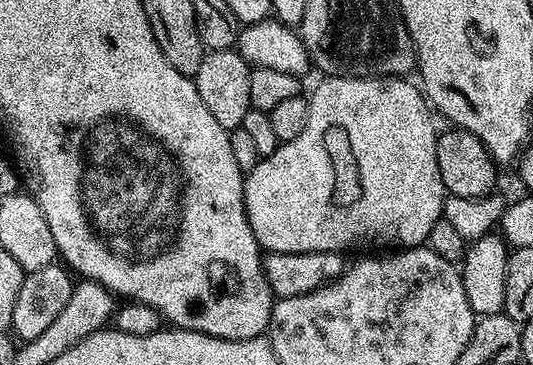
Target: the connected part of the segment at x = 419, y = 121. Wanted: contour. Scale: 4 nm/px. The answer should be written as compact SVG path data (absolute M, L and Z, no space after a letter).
M326 76L323 82L308 94L310 107L308 120L304 124L304 132L296 136L296 140L283 142L266 158L259 158L256 168L244 174L244 208L248 216L248 224L256 236L258 245L263 251L276 252L347 252L357 246L382 246L378 248L409 248L421 246L429 239L432 224L443 217L445 200L448 197L444 180L440 180L440 164L436 164L436 144L439 131L434 130L432 107L426 101L425 94L417 85L414 86L402 76L383 76L381 78L344 78Z

